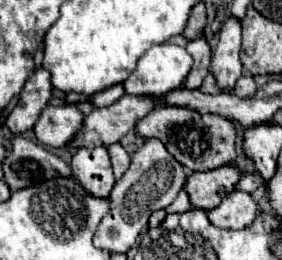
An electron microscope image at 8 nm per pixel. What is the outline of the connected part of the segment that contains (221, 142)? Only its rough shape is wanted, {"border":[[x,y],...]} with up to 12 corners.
{"border":[[185,106],[151,110],[137,136],[159,138],[189,172],[231,164],[229,118]]}

